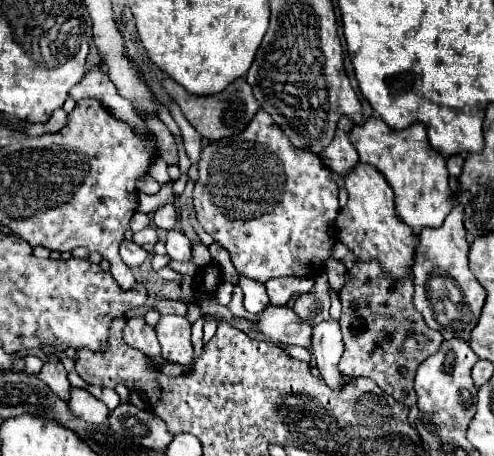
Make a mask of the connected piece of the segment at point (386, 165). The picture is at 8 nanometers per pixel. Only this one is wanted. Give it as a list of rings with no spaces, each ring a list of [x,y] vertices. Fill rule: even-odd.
[[[370,119],[366,121],[366,125],[354,127],[350,131],[350,139],[360,153],[360,161],[376,167],[392,187],[398,219],[406,223],[414,231],[414,235],[420,235],[424,227],[440,227],[446,215],[458,205],[458,201],[456,197],[452,197],[452,191],[448,187],[446,161],[430,147],[424,125],[414,123],[404,133],[400,133],[406,137],[396,135],[396,131],[388,129],[386,123],[378,119]]]

